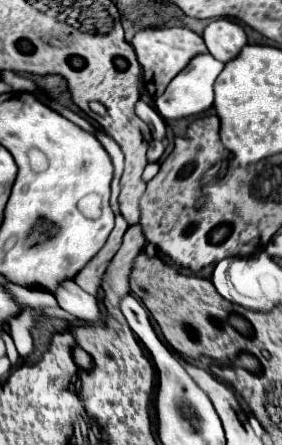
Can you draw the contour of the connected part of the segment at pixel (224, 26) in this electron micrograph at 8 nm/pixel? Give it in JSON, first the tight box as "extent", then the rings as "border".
{"extent":[203,19,247,63],"border":[[[217,19],[205,27],[203,41],[207,43],[207,49],[215,59],[227,63],[229,59],[235,59],[239,55],[243,45],[247,45],[247,35],[239,23]]]}

